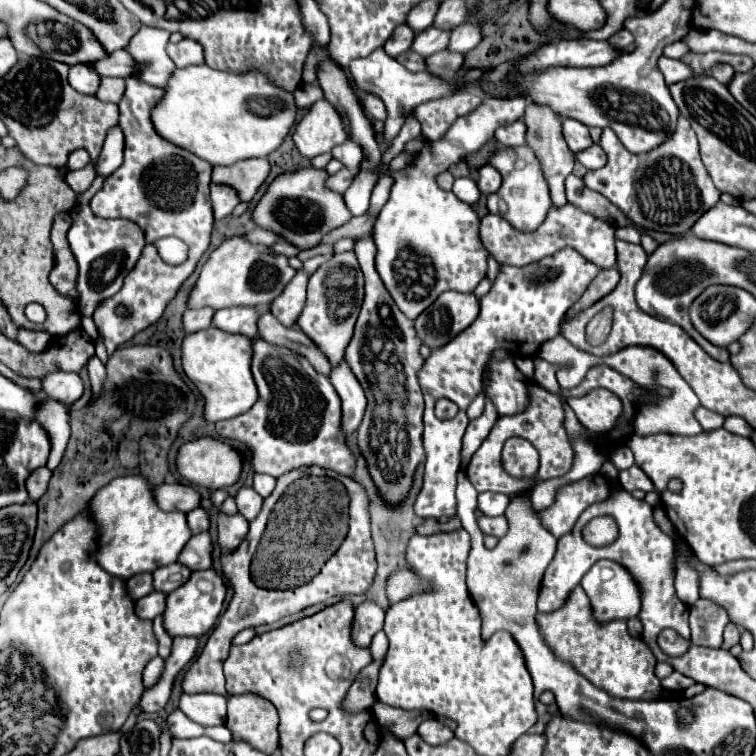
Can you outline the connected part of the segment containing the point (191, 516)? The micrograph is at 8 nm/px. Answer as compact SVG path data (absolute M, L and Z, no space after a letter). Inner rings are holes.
M195 508L193 512L187 512L187 524L189 524L191 534L205 532L205 530L209 528L209 518L207 518L207 512L205 512L205 510L201 510L201 508Z

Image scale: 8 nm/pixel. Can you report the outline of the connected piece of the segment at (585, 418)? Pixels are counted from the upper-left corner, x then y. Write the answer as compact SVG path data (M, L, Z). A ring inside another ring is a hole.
M604 388L595 389L583 398L571 398L569 406L577 414L577 420L595 434L609 432L621 416L621 400Z

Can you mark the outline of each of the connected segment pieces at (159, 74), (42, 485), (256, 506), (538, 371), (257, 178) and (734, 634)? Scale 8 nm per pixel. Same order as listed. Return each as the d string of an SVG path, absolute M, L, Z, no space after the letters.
M151 26L139 28L139 32L131 38L131 42L125 48L137 64L137 70L133 72L135 78L159 88L167 84L167 76L171 76L171 72L175 70L175 64L165 50L167 42L169 42L167 30Z
M41 466L41 468L37 468L29 474L25 486L27 486L27 492L29 492L31 500L39 500L39 496L43 496L43 492L47 490L49 478L51 478L51 472L49 472L47 466Z
M243 486L243 488L239 488L239 492L237 492L237 496L235 496L235 502L237 502L239 512L241 512L247 520L253 520L253 518L259 514L259 510L261 510L263 498L261 498L253 488Z
M535 356L533 359L535 364L533 381L550 392L559 393L560 388L556 379L557 370L555 370L555 366L549 364L539 356Z
M249 158L239 160L231 166L215 166L211 180L215 184L227 184L237 190L237 196L241 202L249 202L257 188L265 182L269 174L269 162L267 158Z
M729 622L725 632L723 632L723 648L729 650L735 644L739 644L739 630L737 630L737 626L733 622Z

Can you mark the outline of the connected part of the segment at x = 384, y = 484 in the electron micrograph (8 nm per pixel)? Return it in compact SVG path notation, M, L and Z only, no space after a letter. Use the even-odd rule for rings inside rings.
M361 236L355 238L355 254L359 260L359 266L365 276L365 300L361 306L361 314L357 318L355 334L345 350L345 360L349 362L351 370L355 372L357 380L361 382L365 396L369 400L367 412L363 416L363 422L359 426L359 448L367 460L369 472L383 494L383 498L389 504L397 504L407 496L411 488L411 476L417 468L419 462L423 462L423 444L421 444L421 434L423 434L423 394L417 384L417 370L423 366L423 358L419 354L421 340L415 336L413 322L397 308L397 304L391 300L387 288L383 286L383 280L379 278L379 272L375 268L375 254L377 246L373 242L373 236Z

